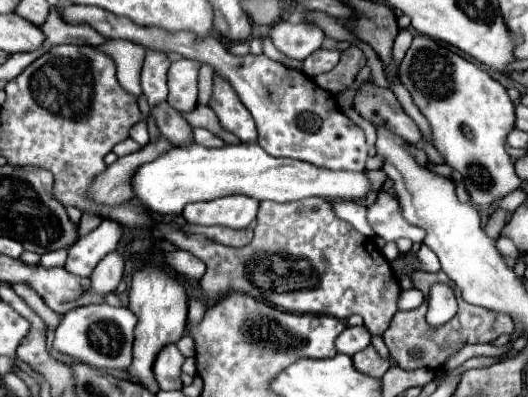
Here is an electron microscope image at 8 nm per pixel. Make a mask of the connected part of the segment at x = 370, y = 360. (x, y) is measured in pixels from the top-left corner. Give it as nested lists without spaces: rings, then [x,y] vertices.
[[[373,345],[355,353],[353,355],[353,365],[357,365],[359,373],[369,373],[369,377],[377,377],[377,379],[381,379],[383,373],[389,369],[389,363],[379,357],[379,353],[375,351]]]

